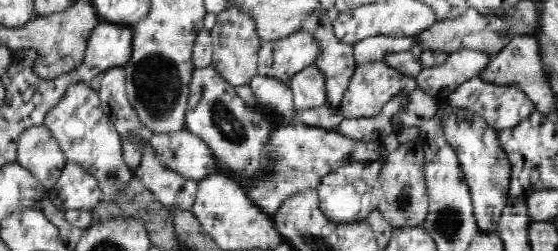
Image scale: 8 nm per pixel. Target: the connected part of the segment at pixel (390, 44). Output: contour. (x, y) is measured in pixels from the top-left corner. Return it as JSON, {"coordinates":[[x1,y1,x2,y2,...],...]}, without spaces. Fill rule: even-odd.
{"coordinates":[[374,36,361,40,353,46,356,67,365,64,387,64,387,57,398,52,411,51,413,37,389,38]]}

